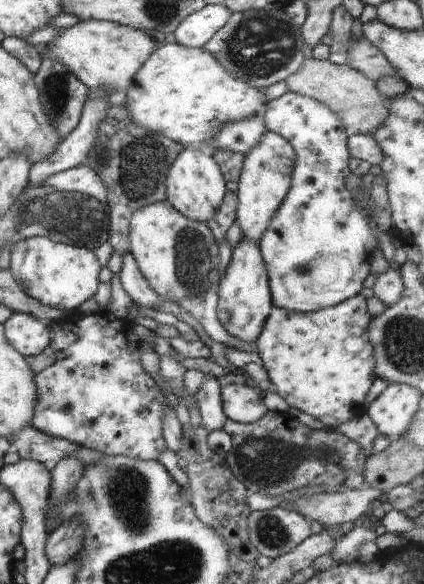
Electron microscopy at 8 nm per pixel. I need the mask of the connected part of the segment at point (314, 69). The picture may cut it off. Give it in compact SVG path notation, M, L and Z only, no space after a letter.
M313 57L305 58L301 68L284 81L289 91L309 96L333 110L333 114L341 118L348 136L375 132L389 118L389 104L395 98L395 95L379 94L376 82L348 64L336 65L329 60L317 60Z

